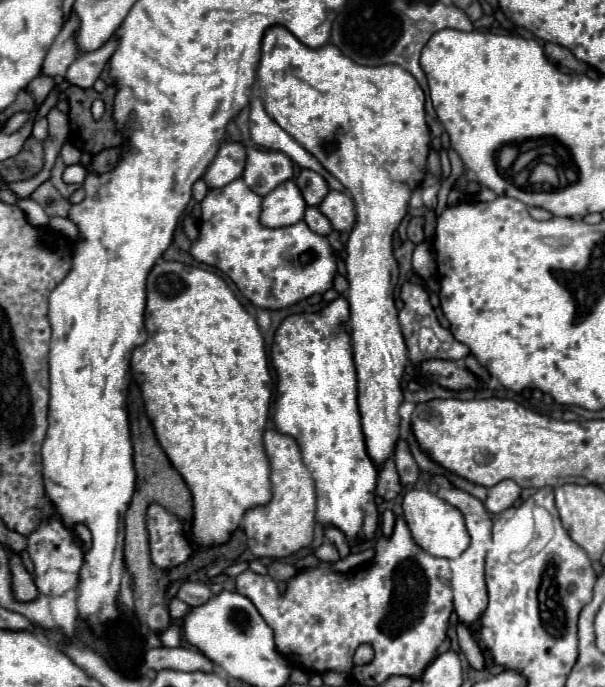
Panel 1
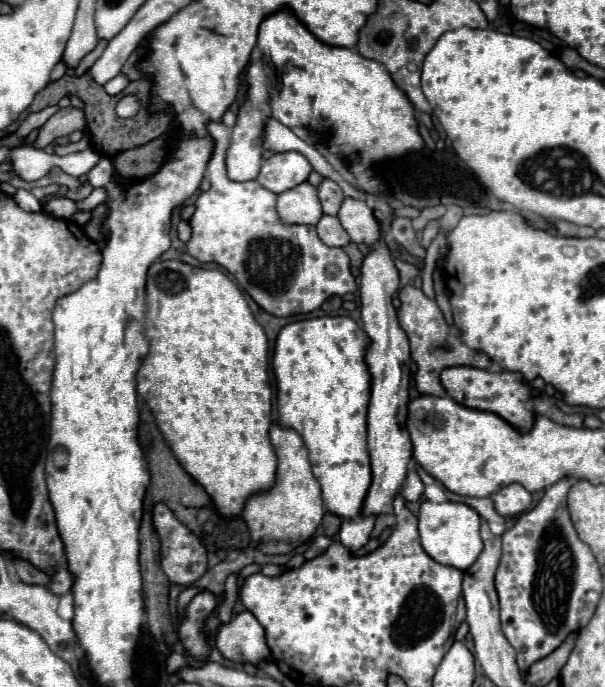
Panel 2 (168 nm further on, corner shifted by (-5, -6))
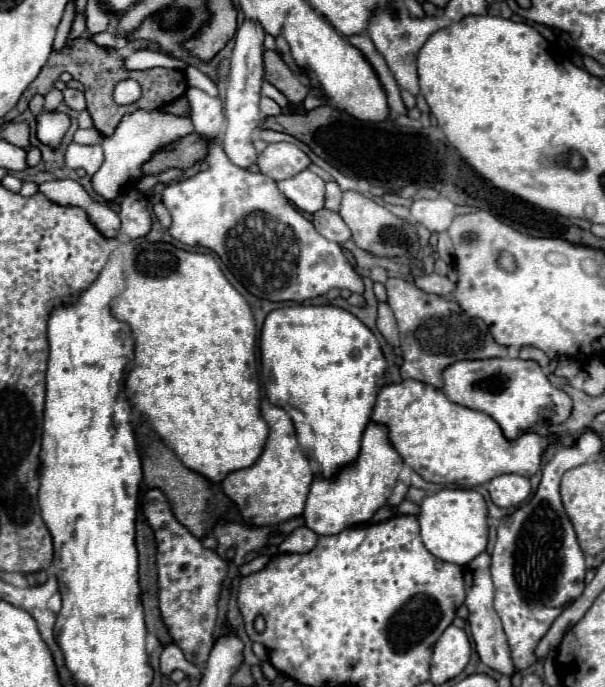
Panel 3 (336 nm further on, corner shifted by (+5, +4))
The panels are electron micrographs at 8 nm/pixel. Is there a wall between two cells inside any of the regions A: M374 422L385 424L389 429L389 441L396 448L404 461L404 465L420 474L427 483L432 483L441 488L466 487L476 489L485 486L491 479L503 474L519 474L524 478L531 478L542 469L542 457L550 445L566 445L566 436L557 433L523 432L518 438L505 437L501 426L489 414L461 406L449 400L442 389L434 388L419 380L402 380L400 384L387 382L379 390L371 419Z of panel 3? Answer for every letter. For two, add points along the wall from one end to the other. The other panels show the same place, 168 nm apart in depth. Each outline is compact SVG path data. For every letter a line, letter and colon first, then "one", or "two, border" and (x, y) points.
A: one

